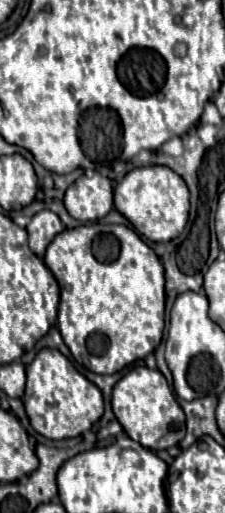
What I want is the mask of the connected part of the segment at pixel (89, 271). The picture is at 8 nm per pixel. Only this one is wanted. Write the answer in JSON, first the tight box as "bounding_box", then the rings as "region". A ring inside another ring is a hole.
{"bounding_box":[43,222,165,374],"region":[[[95,222],[63,230],[49,244],[43,260],[61,290],[59,332],[81,366],[97,374],[115,374],[135,360],[143,360],[159,346],[165,328],[165,270],[157,254],[133,228]]]}

